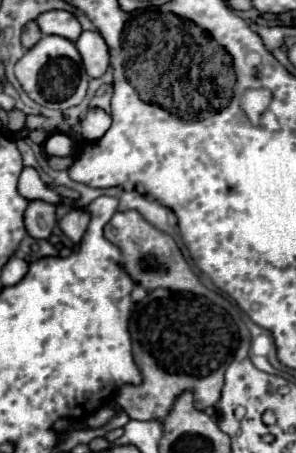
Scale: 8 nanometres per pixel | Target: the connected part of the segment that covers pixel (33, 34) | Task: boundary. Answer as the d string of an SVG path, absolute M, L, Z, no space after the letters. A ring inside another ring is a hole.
M36 21L26 23L26 27L24 27L24 31L22 31L22 45L24 45L24 47L32 47L32 45L36 45L40 39L42 39L42 31L40 31L40 27L36 25Z

